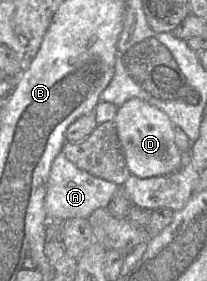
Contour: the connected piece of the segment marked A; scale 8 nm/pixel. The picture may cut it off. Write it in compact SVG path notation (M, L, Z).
M60 152L51 165L44 198L44 208L50 221L64 221L69 218L88 219L94 210L107 208L111 198L119 188L120 186L114 182L96 177L79 169Z

